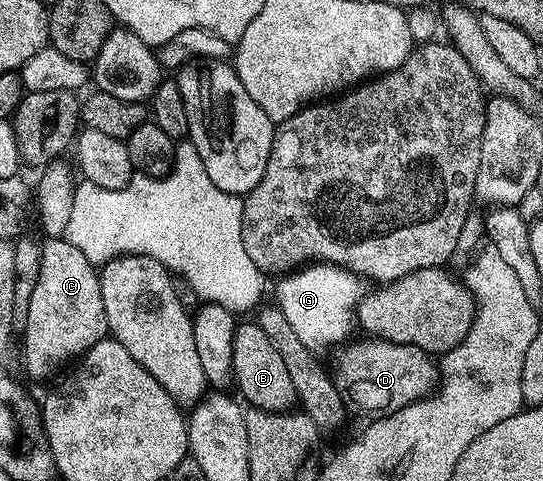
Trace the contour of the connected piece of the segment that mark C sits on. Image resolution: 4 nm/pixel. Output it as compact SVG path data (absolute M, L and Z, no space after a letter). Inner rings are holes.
M45 238L41 244L40 272L22 330L24 363L32 379L48 378L68 361L81 358L87 349L109 334L101 276L95 264L67 238Z

